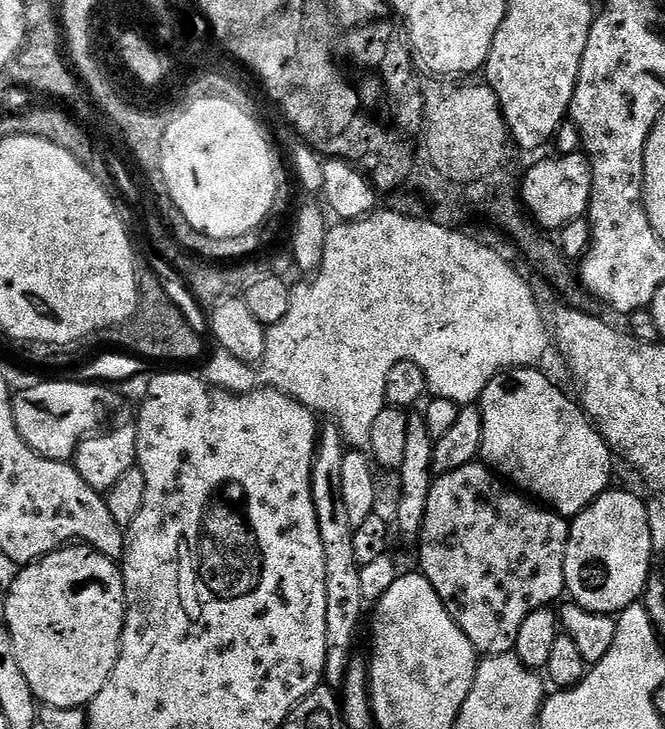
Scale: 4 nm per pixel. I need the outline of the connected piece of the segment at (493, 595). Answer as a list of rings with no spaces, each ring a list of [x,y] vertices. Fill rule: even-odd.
[[[473,462],[433,479],[430,502],[426,502],[426,522],[418,541],[418,568],[481,657],[509,655],[515,649],[522,622],[539,608],[555,605],[561,599],[559,596],[565,595],[564,563],[569,527],[565,517],[513,490],[483,463]]]

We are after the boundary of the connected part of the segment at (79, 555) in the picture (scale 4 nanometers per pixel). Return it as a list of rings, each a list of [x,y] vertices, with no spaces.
[[[76,542],[66,548],[59,548],[49,556],[43,556],[41,560],[35,560],[32,564],[23,565],[20,572],[12,580],[8,588],[8,597],[4,600],[3,623],[8,629],[10,638],[14,638],[14,654],[18,654],[18,666],[22,666],[22,674],[26,674],[26,682],[30,682],[30,690],[34,690],[37,701],[41,705],[50,708],[84,708],[91,705],[92,699],[102,690],[102,686],[108,684],[110,674],[120,657],[120,643],[124,633],[124,574],[121,565],[111,560],[109,556],[103,556],[98,550]]]

